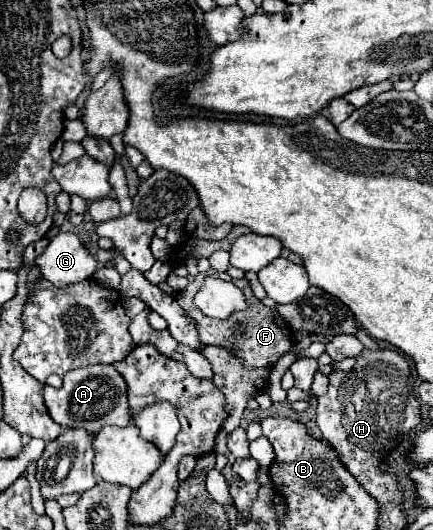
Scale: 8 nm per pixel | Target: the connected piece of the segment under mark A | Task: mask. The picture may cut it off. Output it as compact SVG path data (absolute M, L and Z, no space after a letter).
M95 363L95 365L87 365L83 369L69 371L65 375L63 387L55 389L55 387L45 385L43 395L45 395L45 405L47 405L51 419L65 429L83 427L83 429L91 429L95 433L105 425L115 425L115 427L131 425L131 409L129 409L129 401L125 397L127 395L125 379L113 365Z

